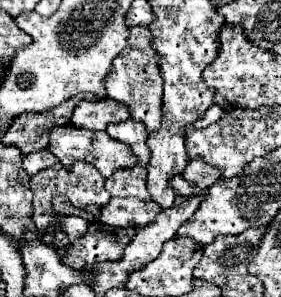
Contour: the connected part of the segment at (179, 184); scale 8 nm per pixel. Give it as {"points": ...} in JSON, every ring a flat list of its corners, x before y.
{"points":[[182,175,172,177,170,185,172,185,172,189,176,191,176,195,180,195,180,197,188,197,188,195,194,193,194,185,192,185,190,181,186,181]]}

